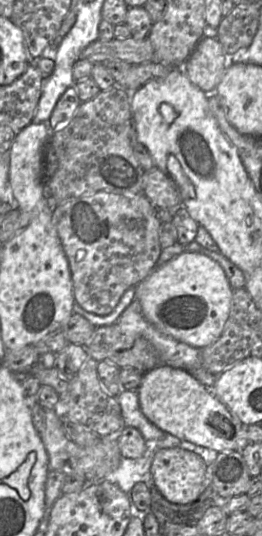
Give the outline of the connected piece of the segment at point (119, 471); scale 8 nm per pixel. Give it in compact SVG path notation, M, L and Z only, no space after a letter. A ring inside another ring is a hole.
M165 433L160 439L146 440L145 451L141 457L122 457L119 466L106 475L104 480L117 485L130 498L130 492L135 483L142 481L148 488L154 486L150 472L153 457L157 451L168 448L183 448L198 454L206 465L203 491L211 485L211 464L216 459L218 452L187 440L181 440L168 433Z

